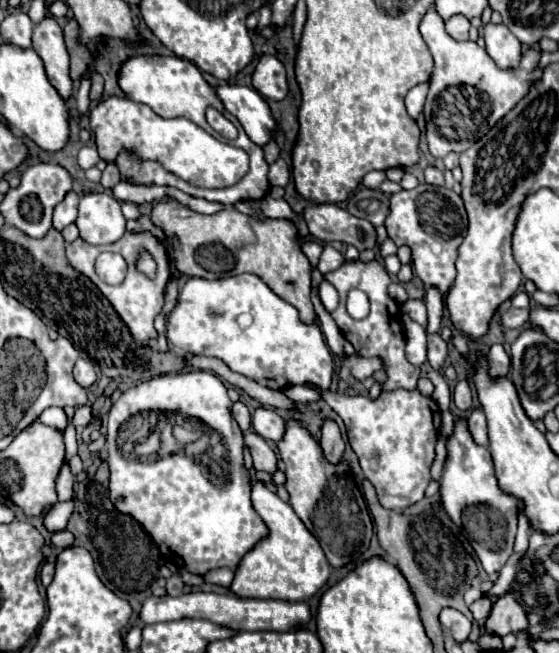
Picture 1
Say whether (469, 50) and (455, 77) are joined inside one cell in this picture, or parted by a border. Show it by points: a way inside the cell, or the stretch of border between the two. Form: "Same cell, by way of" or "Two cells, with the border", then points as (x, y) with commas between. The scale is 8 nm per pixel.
Same cell, by way of (468, 64)

